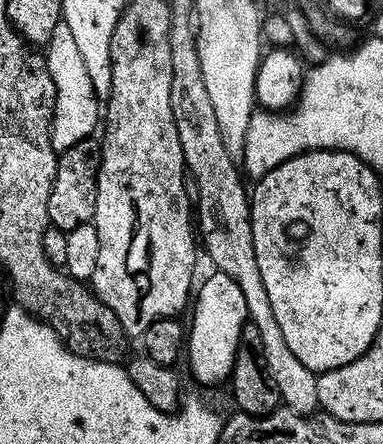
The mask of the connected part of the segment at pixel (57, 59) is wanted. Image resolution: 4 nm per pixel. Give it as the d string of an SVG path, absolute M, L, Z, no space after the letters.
M63 20L58 24L58 28L54 28L54 36L50 36L46 47L46 61L56 89L52 146L59 152L78 144L83 138L93 137L92 129L95 128L96 121L98 126L102 118L102 102L96 97L94 84L90 84L90 76L86 73L86 63L78 52L78 44Z

